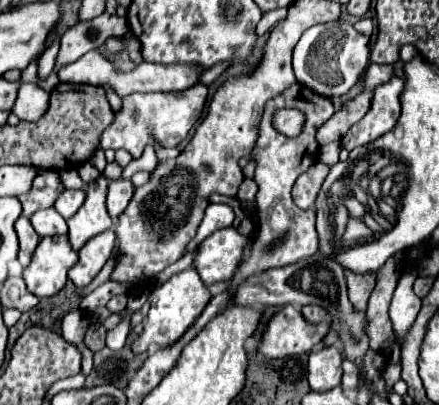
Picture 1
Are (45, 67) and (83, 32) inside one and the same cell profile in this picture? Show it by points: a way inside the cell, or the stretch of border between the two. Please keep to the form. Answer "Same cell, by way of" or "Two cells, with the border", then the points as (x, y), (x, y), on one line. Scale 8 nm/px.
Two cells, with the border (55, 70), (56, 59), (58, 57), (58, 53), (60, 52), (60, 38)

